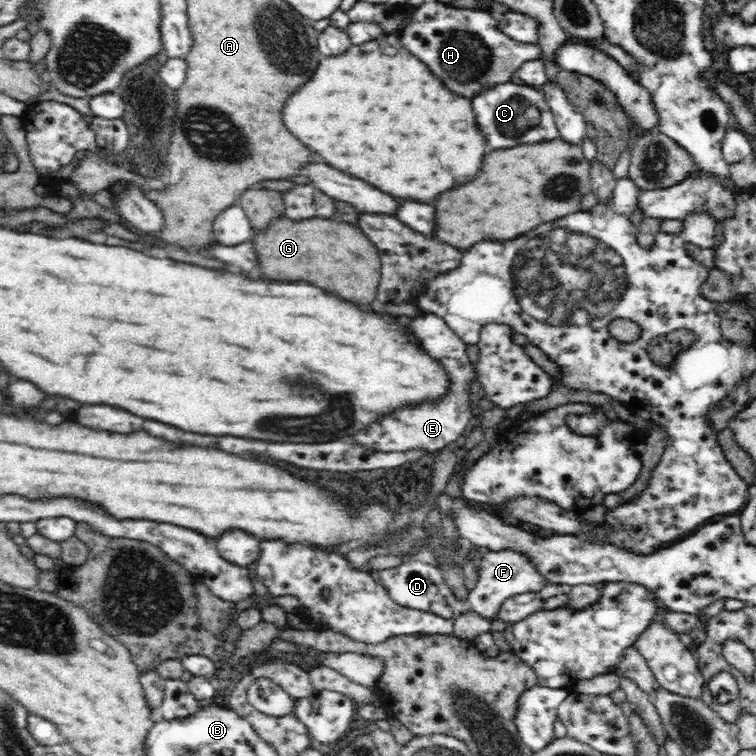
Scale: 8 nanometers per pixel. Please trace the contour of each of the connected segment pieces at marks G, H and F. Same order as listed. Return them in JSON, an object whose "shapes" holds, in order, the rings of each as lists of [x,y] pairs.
{"shapes":[[[[282,218],[276,220],[266,234],[256,236],[256,250],[260,254],[262,270],[268,278],[308,280],[356,304],[370,304],[378,294],[381,272],[378,247],[354,224],[340,224],[324,218],[304,222],[292,222],[288,218]]],[[[437,1],[418,6],[409,18],[409,24],[400,32],[400,40],[407,50],[416,54],[430,70],[454,92],[462,96],[476,96],[486,88],[510,82],[522,64],[539,59],[542,48],[537,43],[522,44],[502,34],[498,22],[490,12],[458,10]]],[[[486,551],[486,556],[482,558],[480,570],[482,572],[480,572],[477,585],[469,592],[467,597],[472,611],[488,622],[494,622],[499,610],[502,609],[503,603],[511,596],[539,591],[546,584],[546,580],[542,578],[540,572],[537,572],[536,567],[530,561],[530,557],[528,555],[522,556],[517,552]]]]}

